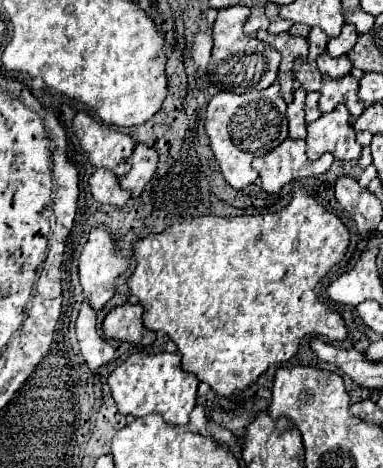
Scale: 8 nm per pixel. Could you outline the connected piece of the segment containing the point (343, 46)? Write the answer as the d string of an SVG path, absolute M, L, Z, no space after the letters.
M344 24L344 28L342 28L340 36L336 36L336 38L330 38L326 52L328 52L330 56L348 54L348 52L354 48L354 44L356 44L356 38L358 38L358 34L356 34L356 28L354 28L352 24Z

